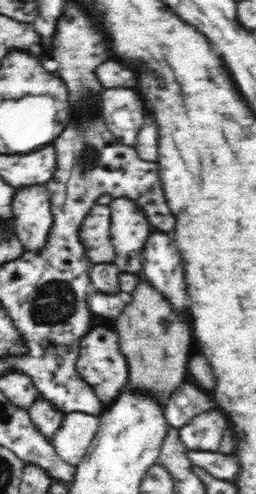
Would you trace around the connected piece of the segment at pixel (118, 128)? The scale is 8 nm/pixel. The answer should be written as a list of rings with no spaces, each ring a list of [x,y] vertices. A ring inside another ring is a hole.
[[[105,89],[99,96],[99,114],[107,124],[107,129],[121,144],[135,146],[145,117],[145,105],[141,97],[131,89]]]

